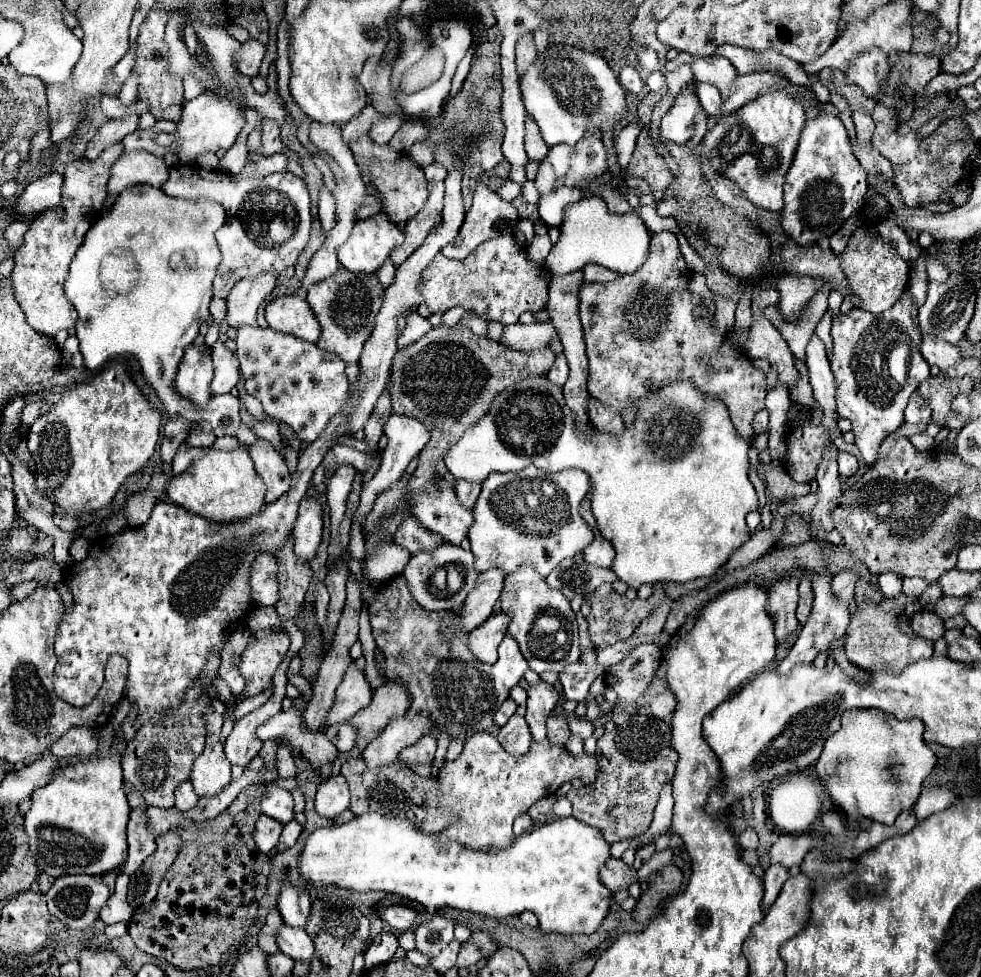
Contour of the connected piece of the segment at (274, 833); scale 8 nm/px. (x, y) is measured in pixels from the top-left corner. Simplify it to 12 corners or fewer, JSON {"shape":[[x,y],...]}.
{"shape":[[261,814],[253,838],[269,854],[283,824]]}

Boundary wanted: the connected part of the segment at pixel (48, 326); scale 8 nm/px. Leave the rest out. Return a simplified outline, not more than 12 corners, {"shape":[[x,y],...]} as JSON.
{"shape":[[123,154],[69,162],[61,204],[15,254],[15,298],[47,338],[77,322],[63,282]]}

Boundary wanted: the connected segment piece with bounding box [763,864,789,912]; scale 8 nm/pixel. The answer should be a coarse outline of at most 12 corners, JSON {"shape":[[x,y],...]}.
{"shape":[[771,864],[765,872],[763,912],[777,900],[789,872],[781,864]]}

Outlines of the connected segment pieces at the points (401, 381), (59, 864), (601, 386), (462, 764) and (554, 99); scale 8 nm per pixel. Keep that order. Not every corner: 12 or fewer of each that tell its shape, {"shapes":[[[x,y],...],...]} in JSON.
{"shapes":[[[461,324],[399,350],[393,414],[431,428],[407,484],[443,458],[501,390],[547,374],[551,348],[511,354]],[[121,752],[57,770],[25,832],[41,872],[123,866]],[[677,236],[635,274],[581,284],[587,390],[691,380],[753,442],[765,372],[689,290]],[[489,732],[439,772],[457,822],[437,834],[471,850],[513,842],[513,820],[595,754],[531,742],[511,756]],[[547,46],[521,76],[549,148],[601,132],[625,90],[595,52]]]}

